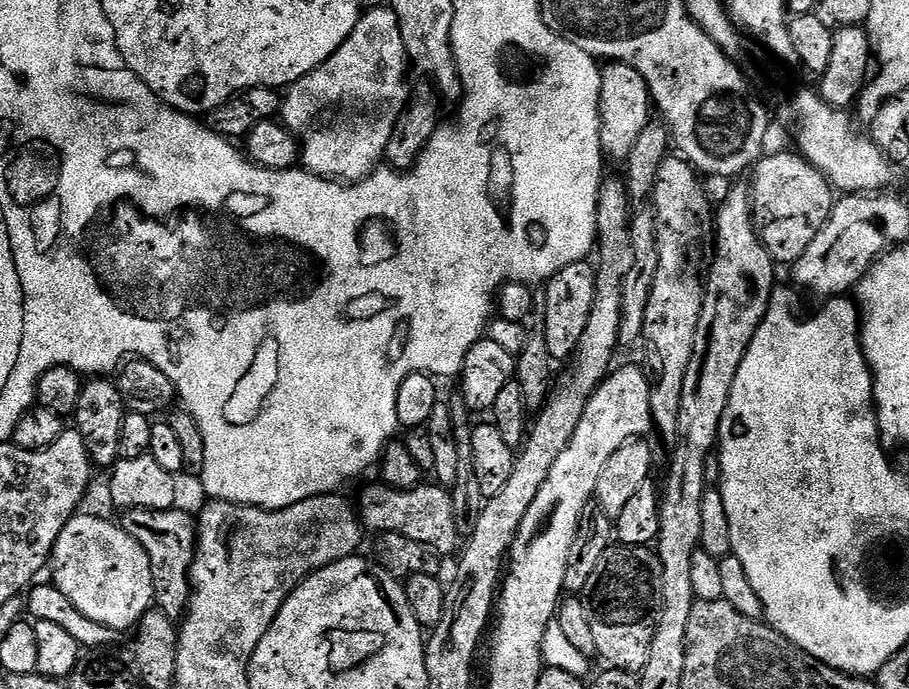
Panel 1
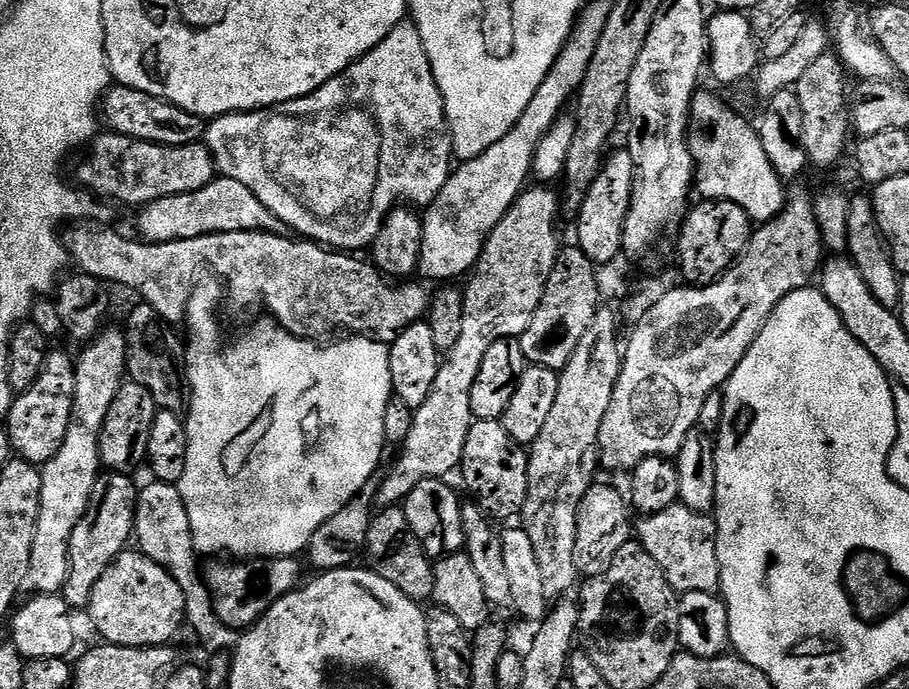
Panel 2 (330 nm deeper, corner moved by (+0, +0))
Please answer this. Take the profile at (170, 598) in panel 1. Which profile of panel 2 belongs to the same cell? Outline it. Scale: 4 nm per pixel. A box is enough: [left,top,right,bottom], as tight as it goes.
[203,556,301,630]

